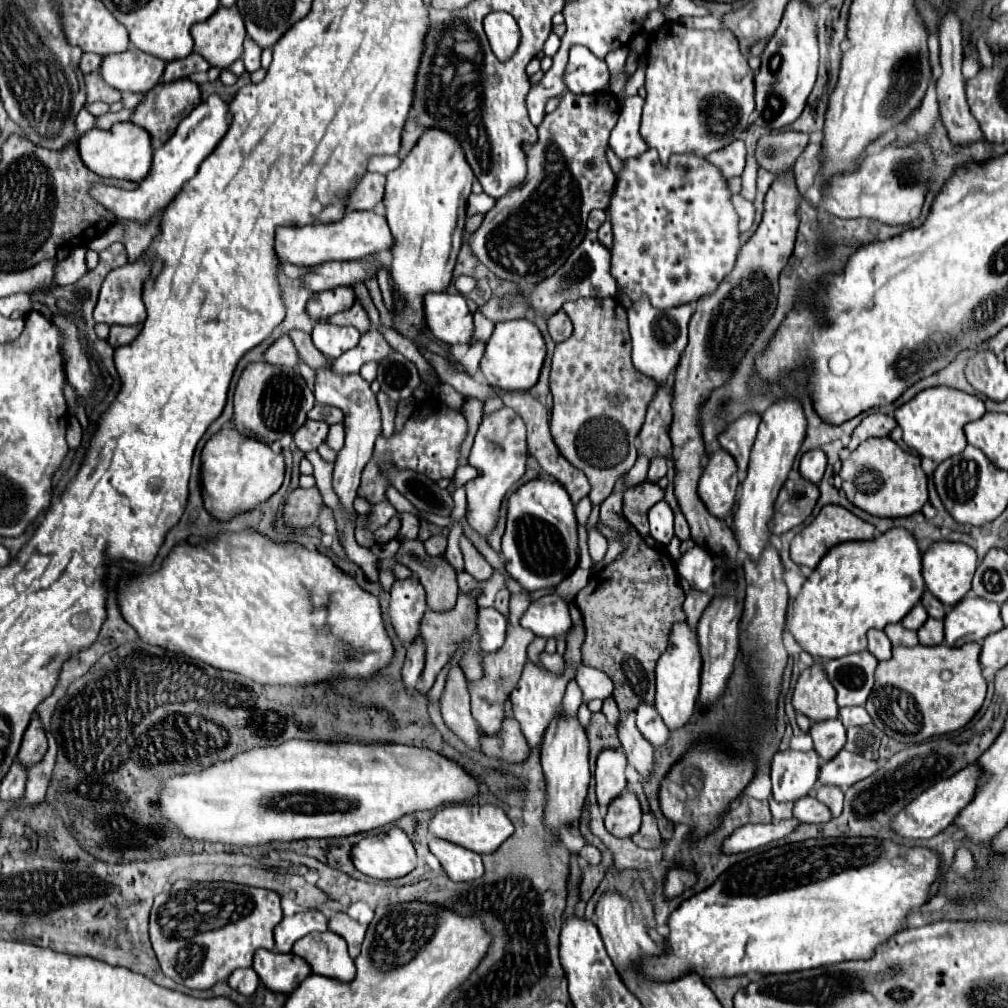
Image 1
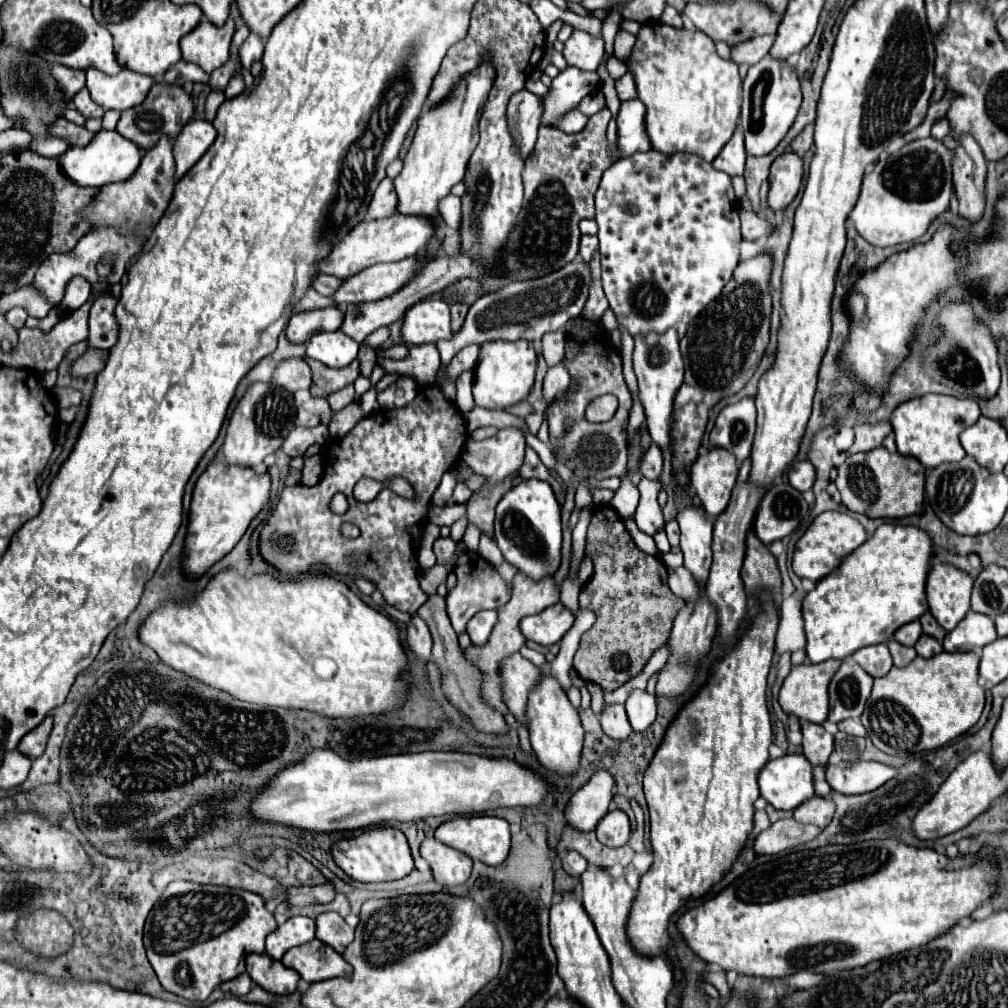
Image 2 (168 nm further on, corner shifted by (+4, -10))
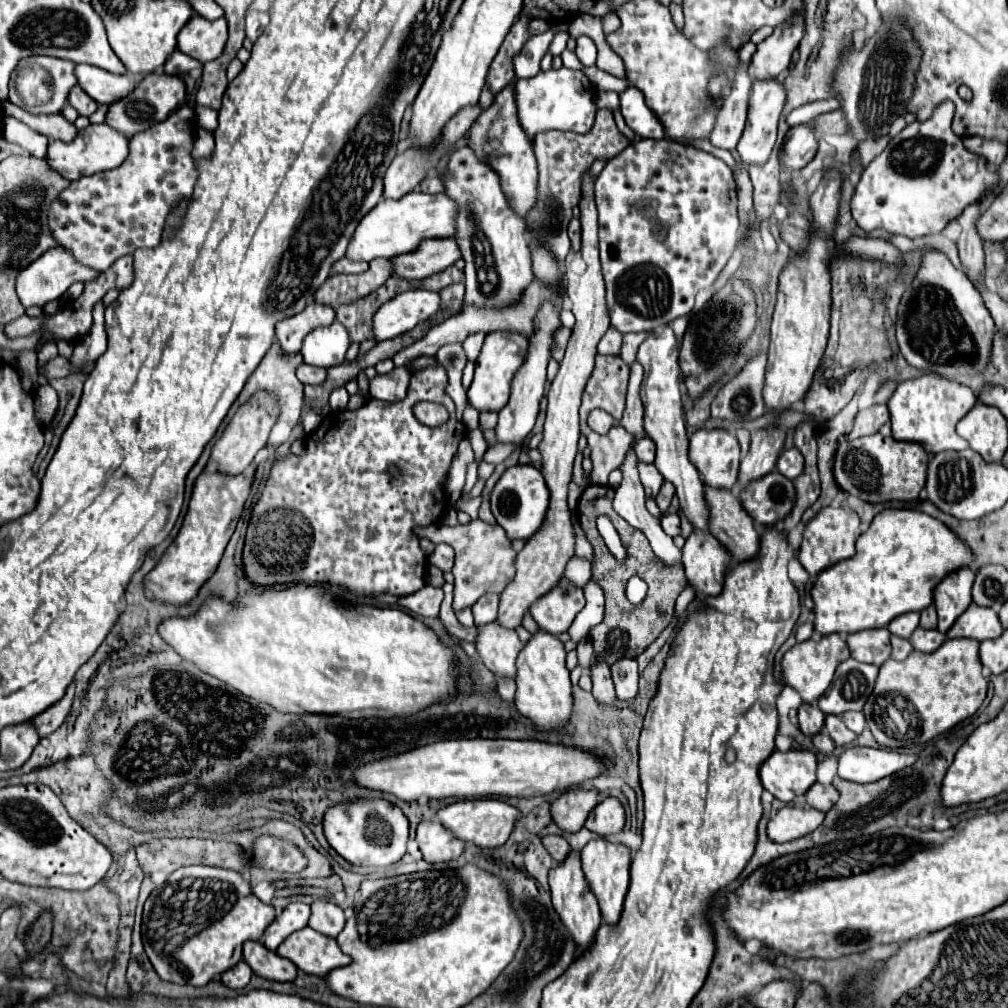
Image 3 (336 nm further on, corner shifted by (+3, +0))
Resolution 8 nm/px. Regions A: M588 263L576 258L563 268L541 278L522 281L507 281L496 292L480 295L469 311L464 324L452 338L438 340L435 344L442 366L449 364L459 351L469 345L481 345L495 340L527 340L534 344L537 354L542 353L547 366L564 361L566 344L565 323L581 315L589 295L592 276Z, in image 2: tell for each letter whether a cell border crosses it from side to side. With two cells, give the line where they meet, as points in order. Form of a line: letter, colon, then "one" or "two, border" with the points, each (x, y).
A: two, border (562, 330), (548, 331), (541, 338), (542, 352)

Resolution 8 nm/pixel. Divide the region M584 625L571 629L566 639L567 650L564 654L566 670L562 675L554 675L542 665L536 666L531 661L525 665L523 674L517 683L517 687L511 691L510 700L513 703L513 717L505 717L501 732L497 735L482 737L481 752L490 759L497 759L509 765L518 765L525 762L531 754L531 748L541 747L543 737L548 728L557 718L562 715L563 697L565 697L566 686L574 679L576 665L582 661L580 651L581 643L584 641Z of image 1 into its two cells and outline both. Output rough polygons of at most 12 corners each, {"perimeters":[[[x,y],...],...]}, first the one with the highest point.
{"perimeters":[[[584,625],[571,629],[566,670],[531,661],[511,691],[527,745],[541,747],[562,715],[566,686],[582,661]],[[505,717],[499,734],[484,734],[481,752],[518,765],[529,758],[515,717]]]}

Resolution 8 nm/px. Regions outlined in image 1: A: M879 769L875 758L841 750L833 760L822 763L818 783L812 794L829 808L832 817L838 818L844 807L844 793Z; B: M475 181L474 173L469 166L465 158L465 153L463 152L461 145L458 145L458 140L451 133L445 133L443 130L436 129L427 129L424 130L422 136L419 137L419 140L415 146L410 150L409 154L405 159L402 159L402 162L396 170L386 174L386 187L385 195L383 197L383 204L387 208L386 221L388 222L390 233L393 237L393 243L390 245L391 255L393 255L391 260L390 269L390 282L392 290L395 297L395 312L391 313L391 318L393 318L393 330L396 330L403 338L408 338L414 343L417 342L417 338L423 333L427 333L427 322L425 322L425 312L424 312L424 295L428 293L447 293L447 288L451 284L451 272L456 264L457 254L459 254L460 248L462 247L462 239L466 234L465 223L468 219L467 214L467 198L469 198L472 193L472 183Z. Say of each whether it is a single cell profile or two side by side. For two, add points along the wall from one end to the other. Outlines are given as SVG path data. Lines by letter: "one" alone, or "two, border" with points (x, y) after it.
A: two, border (817, 784), (834, 785), (843, 793)
B: one

